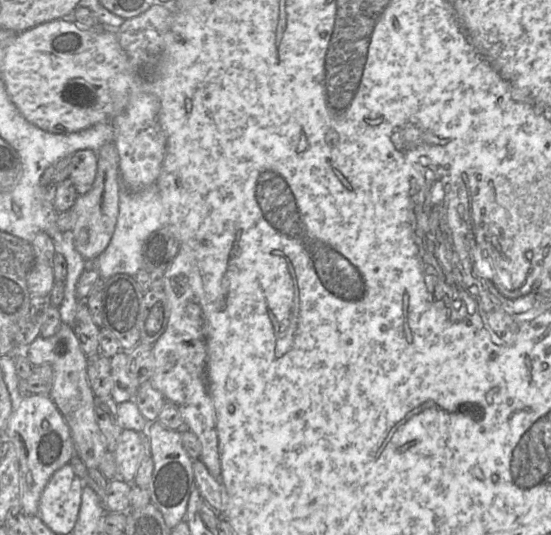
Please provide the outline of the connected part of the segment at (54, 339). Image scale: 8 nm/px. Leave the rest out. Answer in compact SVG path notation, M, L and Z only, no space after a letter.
M62 323L54 335L47 338L39 335L26 349L26 355L34 366L43 363L52 366L53 385L47 395L69 427L75 453L87 468L98 468L107 448L95 417L95 395L87 379L87 356L80 348L72 327Z

